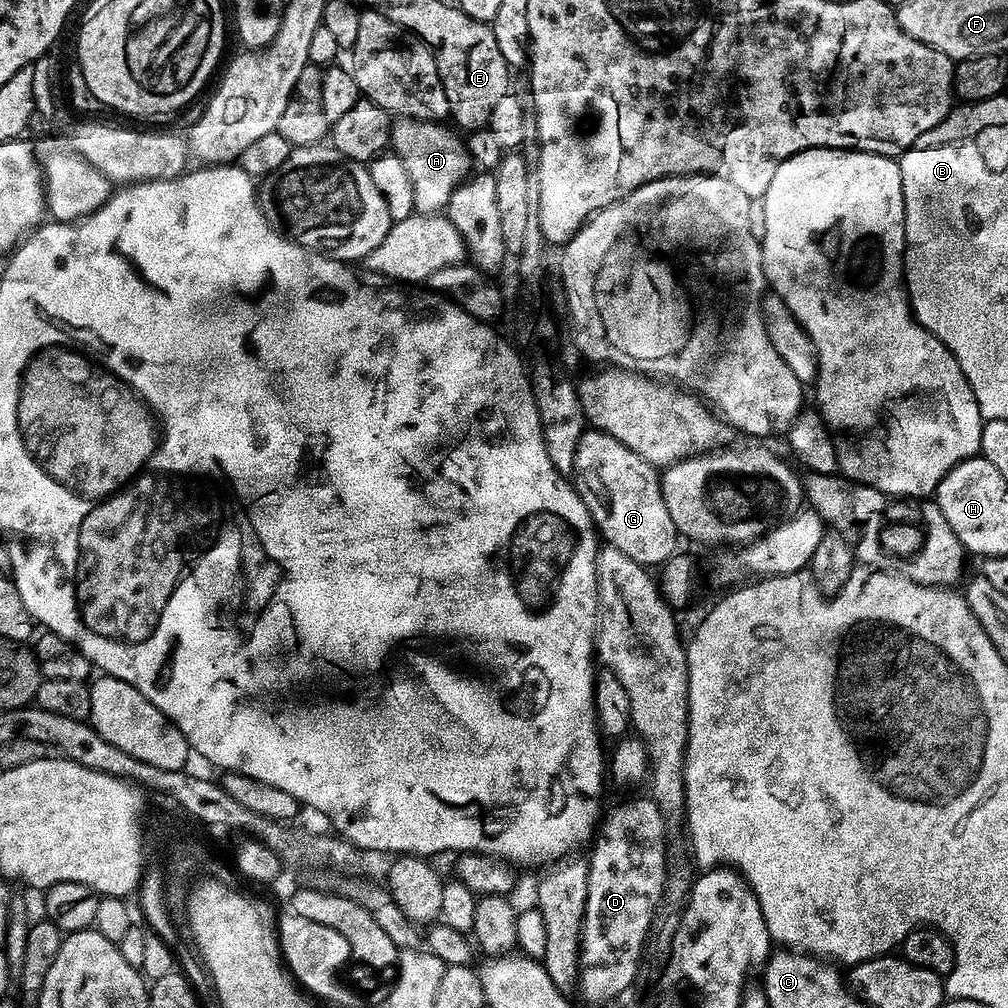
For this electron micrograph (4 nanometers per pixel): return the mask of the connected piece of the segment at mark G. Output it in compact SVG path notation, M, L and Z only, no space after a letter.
M597 430L585 431L576 444L576 451L571 453L572 468L576 471L574 487L582 499L587 502L588 510L592 514L592 523L596 525L603 543L629 555L634 562L645 566L652 564L667 565L673 559L678 541L678 533L674 522L670 518L670 510L666 510L664 489L657 469L643 461L642 458L623 445L618 438Z

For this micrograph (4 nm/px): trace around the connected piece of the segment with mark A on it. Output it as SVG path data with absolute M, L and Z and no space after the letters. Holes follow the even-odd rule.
M393 109L388 115L386 146L401 166L410 174L414 186L414 206L420 214L440 214L448 207L450 194L457 184L477 167L467 143L467 133L453 122L426 120L404 109ZM472 168L472 169L471 169Z

